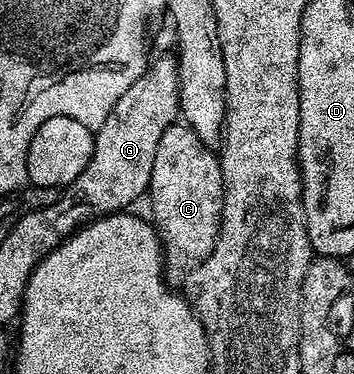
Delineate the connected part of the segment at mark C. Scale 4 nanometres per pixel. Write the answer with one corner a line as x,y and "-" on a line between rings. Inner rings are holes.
188,124
169,126
159,139
159,148
155,152
147,203
153,209
151,221
161,238
165,273
170,279
188,279
193,269
211,256
221,234
224,195
221,160
214,147
203,144

